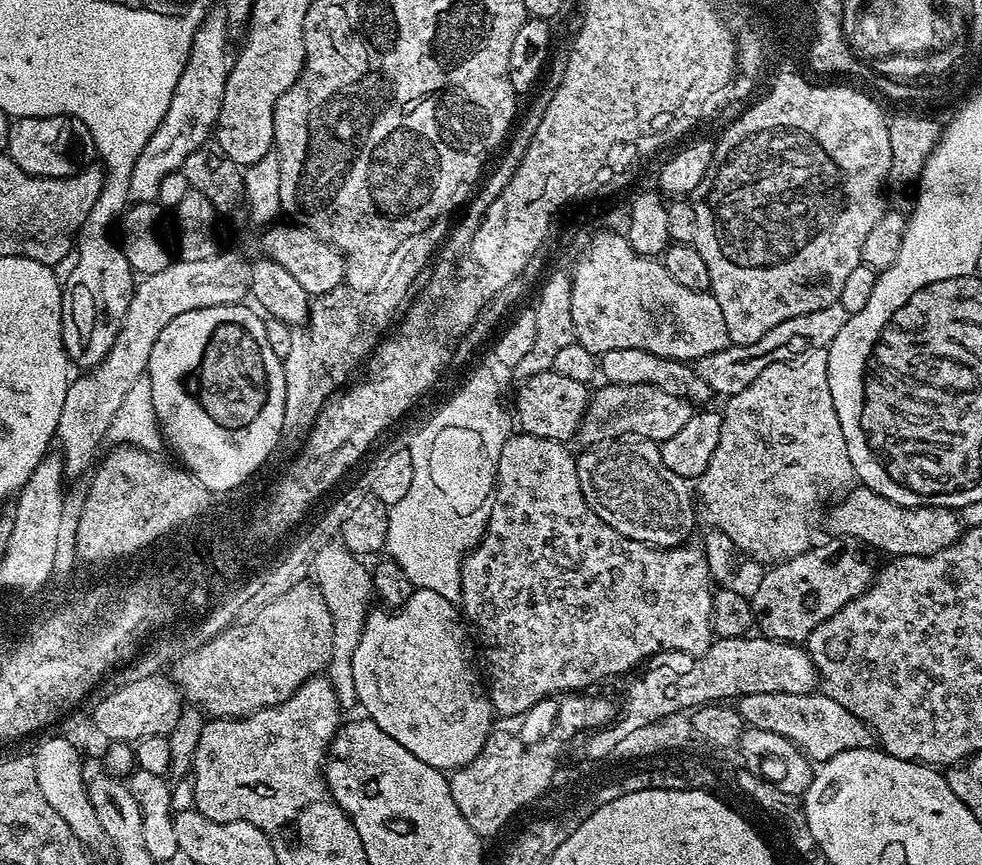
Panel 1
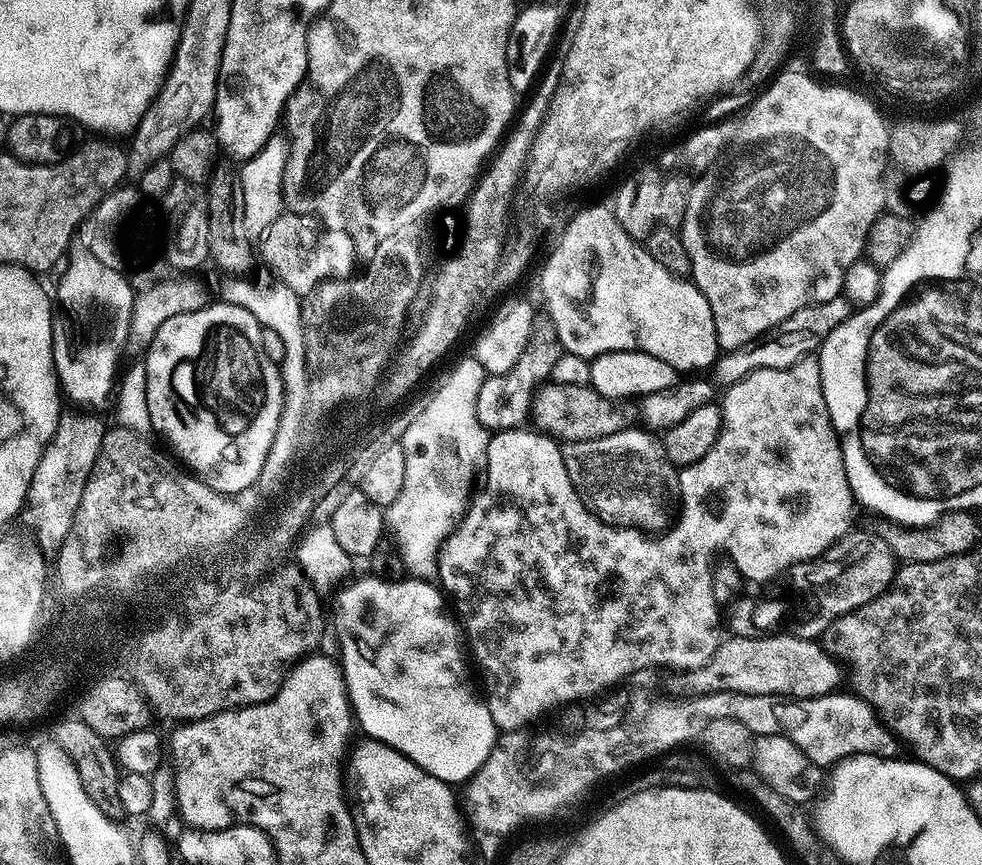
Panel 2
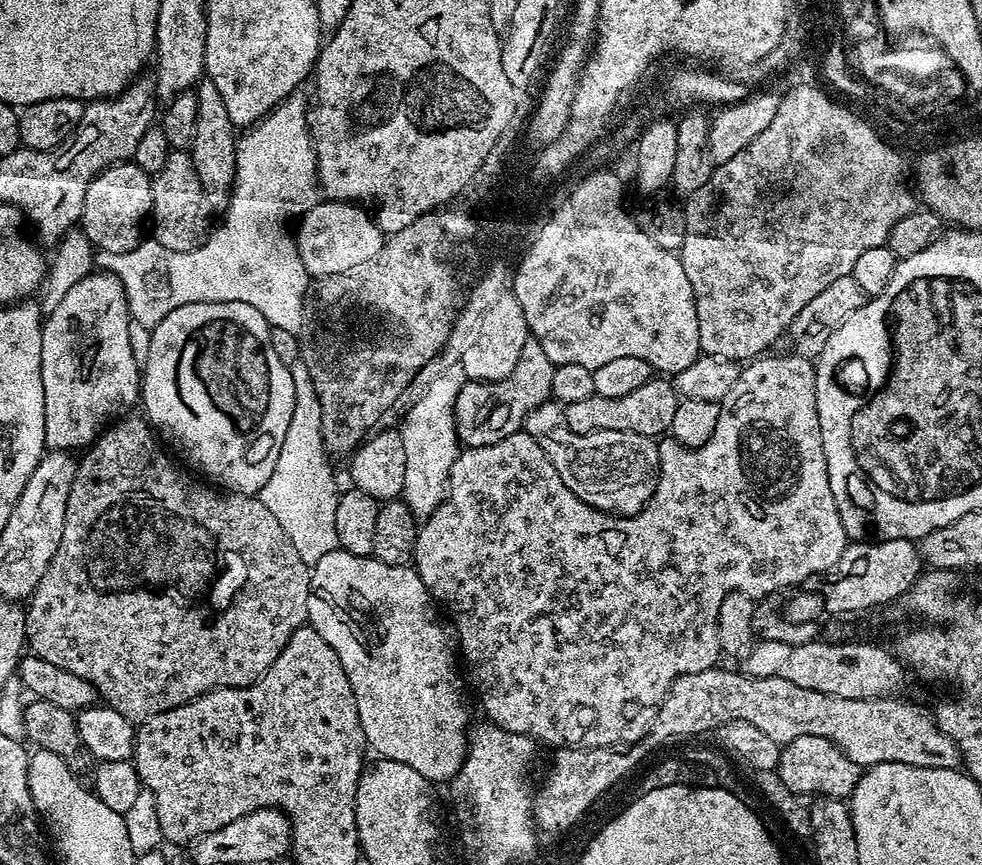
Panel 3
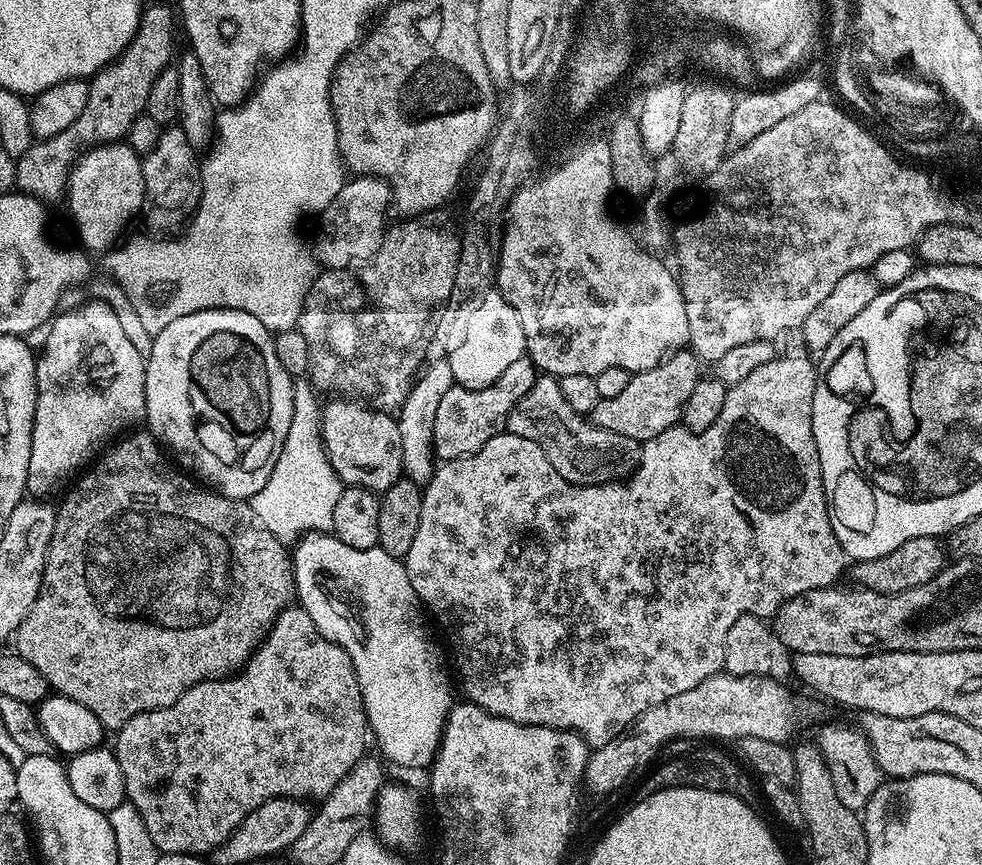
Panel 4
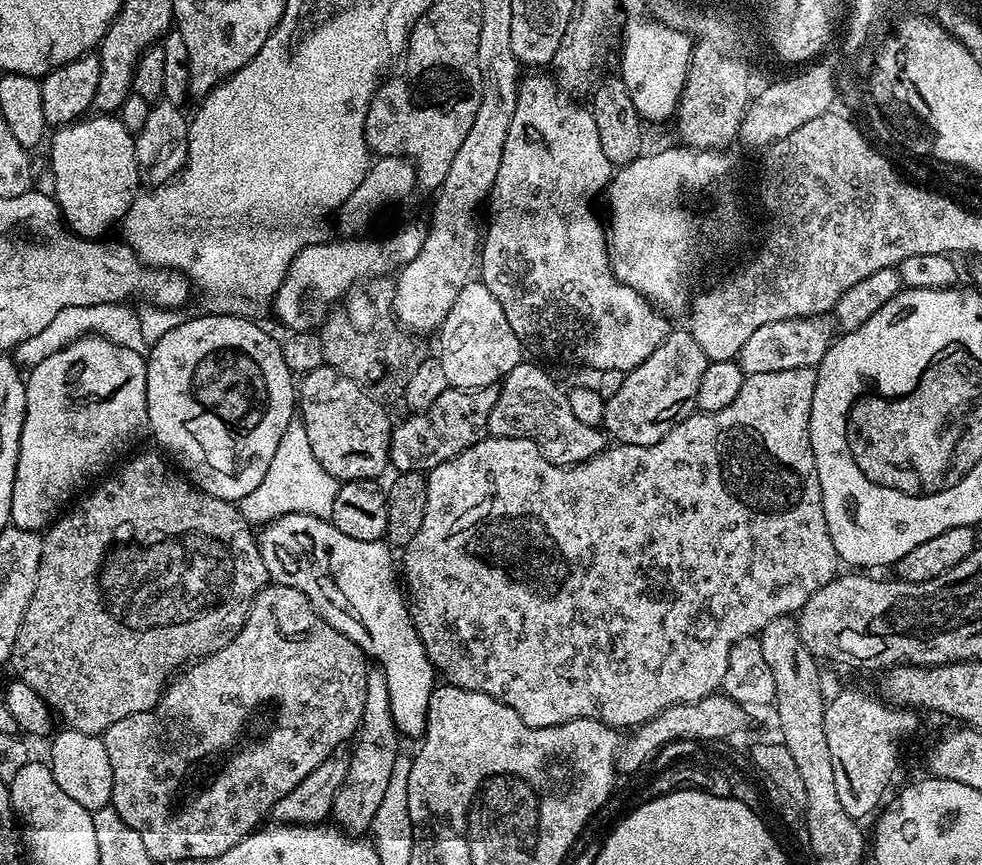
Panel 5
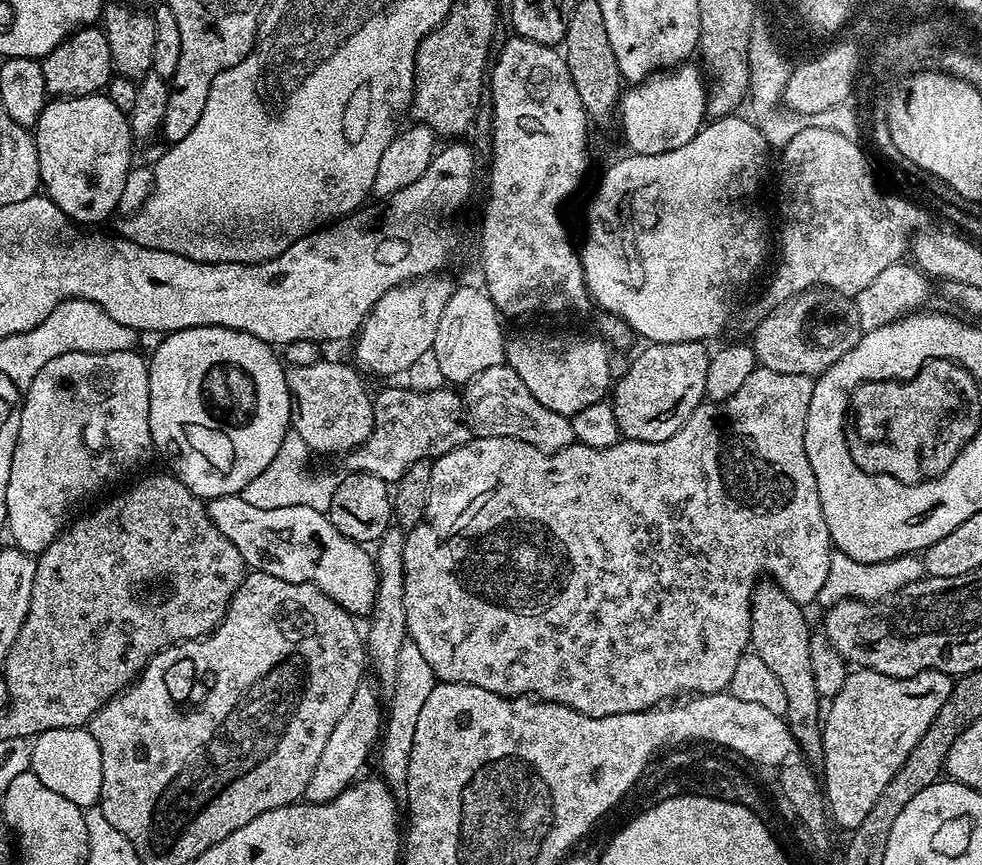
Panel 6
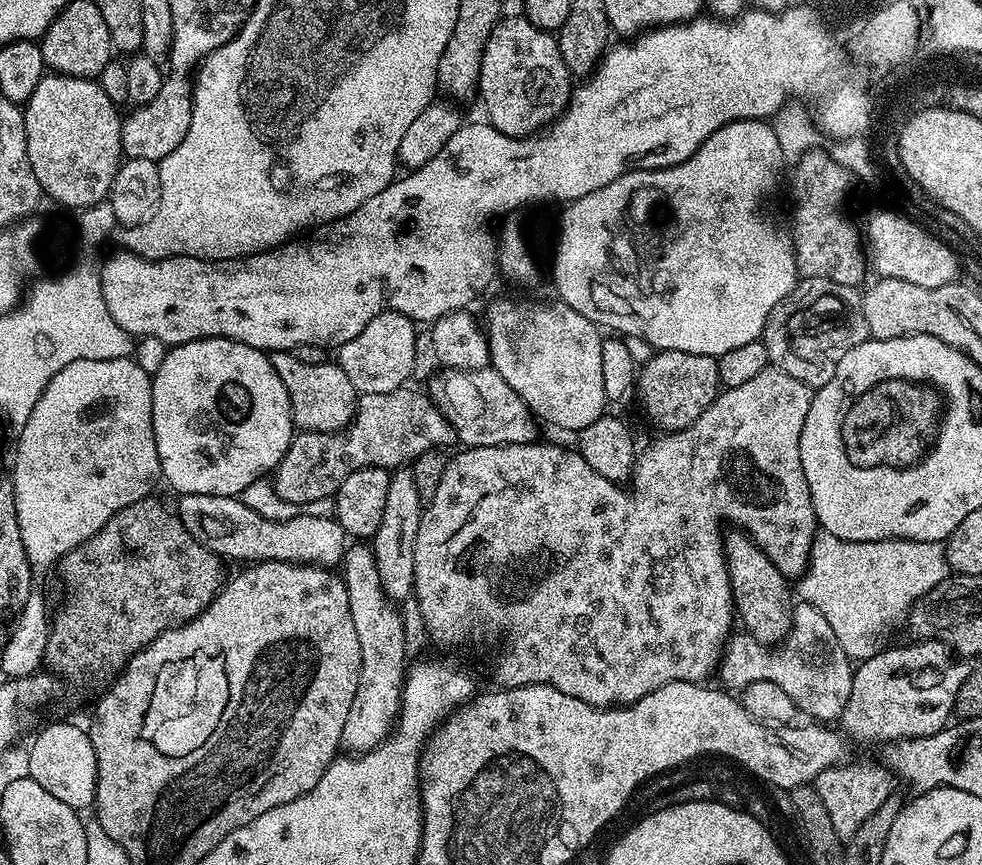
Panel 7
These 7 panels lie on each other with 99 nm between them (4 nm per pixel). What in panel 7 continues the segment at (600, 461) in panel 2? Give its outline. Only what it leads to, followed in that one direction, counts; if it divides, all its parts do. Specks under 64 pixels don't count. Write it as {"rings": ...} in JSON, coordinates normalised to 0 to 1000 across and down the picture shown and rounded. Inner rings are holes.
{"rings":[[[501,424],[487,428],[459,428],[439,436],[434,449],[448,476],[458,488],[463,508],[478,518],[508,513],[541,513],[547,508],[548,487],[532,460]]]}

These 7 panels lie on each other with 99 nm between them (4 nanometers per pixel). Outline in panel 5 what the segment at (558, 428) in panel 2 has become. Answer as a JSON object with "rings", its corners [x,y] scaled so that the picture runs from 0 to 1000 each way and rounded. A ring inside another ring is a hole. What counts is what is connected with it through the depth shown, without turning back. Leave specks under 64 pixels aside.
{"rings":[[[681,383],[674,400],[670,400],[658,418],[636,430],[635,440],[625,459],[616,462],[614,498],[622,508],[624,504],[627,513],[662,516],[678,506],[687,490],[710,475],[711,446],[722,420],[719,409],[715,409],[715,400],[707,395],[704,384]]]}

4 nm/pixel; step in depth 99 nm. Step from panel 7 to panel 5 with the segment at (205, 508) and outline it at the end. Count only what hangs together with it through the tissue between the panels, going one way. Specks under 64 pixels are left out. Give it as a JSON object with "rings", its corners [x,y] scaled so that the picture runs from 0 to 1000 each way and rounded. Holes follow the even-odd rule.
{"rings":[[[316,594],[284,597],[264,612],[263,628],[267,650],[271,650],[274,672],[308,682],[324,710],[328,710],[328,714],[332,714],[332,719],[336,719],[344,733],[352,733],[360,747],[368,749],[372,758],[391,776],[393,793],[397,798],[397,825],[408,852],[431,852],[440,798],[446,791],[446,778],[440,771],[426,728],[420,723],[420,709],[405,674],[405,657],[399,653],[400,635],[390,623],[369,627],[365,622],[356,622],[339,608],[337,600]]]}

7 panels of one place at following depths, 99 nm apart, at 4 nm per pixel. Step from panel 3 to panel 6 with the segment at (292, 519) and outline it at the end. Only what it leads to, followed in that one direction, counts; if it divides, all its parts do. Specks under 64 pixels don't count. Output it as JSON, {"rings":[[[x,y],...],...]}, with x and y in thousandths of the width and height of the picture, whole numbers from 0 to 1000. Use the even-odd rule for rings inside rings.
{"rings":[[[295,497],[291,506],[287,506],[287,516],[283,516],[283,525],[279,525],[279,534],[259,553],[247,566],[247,575],[255,585],[263,585],[267,590],[283,590],[283,585],[316,585],[320,590],[333,593],[336,576],[340,576],[344,555],[338,550],[321,550],[314,542],[316,520],[312,511],[308,511],[308,502]]]}

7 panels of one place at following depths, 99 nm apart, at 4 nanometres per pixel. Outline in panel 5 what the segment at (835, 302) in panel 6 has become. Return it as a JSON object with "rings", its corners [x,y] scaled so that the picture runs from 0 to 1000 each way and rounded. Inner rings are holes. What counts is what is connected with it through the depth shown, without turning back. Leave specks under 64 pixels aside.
{"rings":[[[842,364],[824,365],[818,370],[797,370],[784,372],[764,391],[760,391],[752,413],[754,427],[759,435],[768,432],[788,432],[788,428],[813,428],[814,425],[831,425],[847,399],[849,375]]]}

